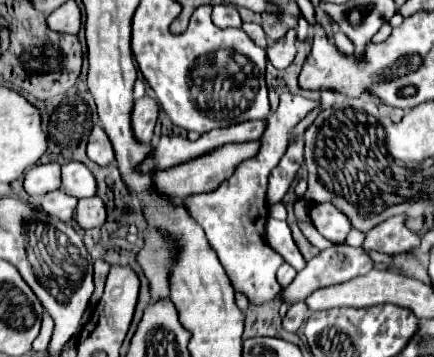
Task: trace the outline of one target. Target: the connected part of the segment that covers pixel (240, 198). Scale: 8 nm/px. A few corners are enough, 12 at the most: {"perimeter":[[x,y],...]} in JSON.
{"perimeter":[[281,94],[259,152],[183,200],[251,304],[275,300],[267,180],[319,102]]}

